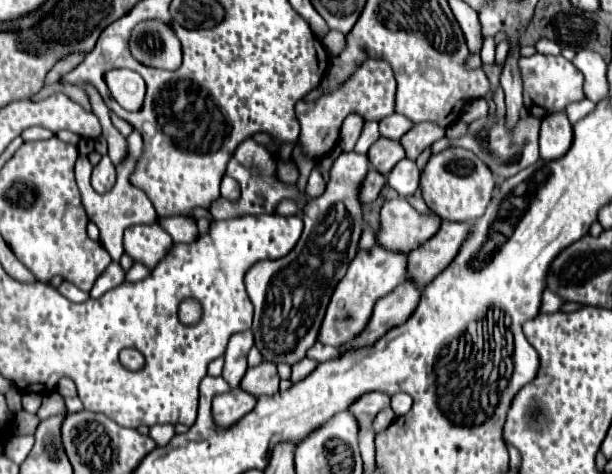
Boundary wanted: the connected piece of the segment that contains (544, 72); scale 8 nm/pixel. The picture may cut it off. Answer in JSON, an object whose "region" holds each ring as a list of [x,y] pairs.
{"region":[[[535,53],[531,57],[519,59],[521,75],[523,75],[523,101],[527,109],[541,109],[543,115],[535,115],[537,119],[543,119],[549,113],[565,111],[567,103],[583,99],[583,75],[573,67],[571,61],[567,61],[561,55],[541,55]]]}

